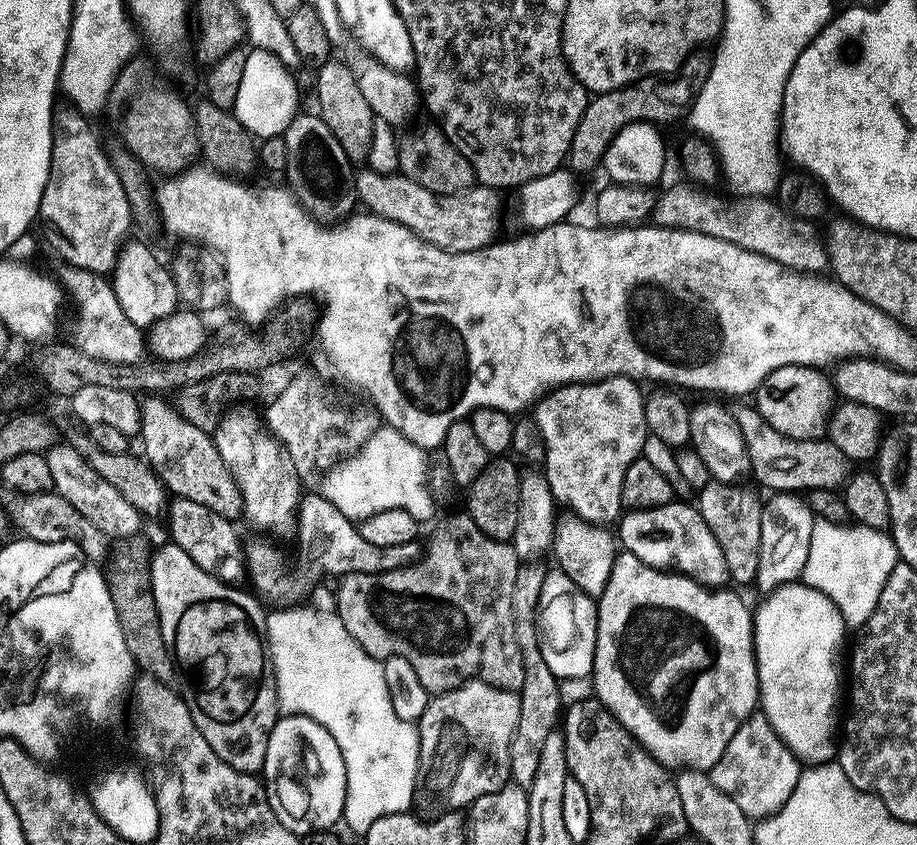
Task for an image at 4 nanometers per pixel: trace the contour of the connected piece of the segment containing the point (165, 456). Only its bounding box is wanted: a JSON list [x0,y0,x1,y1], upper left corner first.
[138,407,244,521]

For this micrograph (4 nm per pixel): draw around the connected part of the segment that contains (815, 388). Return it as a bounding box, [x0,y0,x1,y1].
[754,364,834,440]

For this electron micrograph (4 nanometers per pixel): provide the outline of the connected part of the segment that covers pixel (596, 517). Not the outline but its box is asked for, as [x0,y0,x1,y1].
[534,376,650,525]

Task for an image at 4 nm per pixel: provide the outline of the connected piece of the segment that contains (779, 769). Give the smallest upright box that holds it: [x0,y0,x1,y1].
[710,714,801,818]

